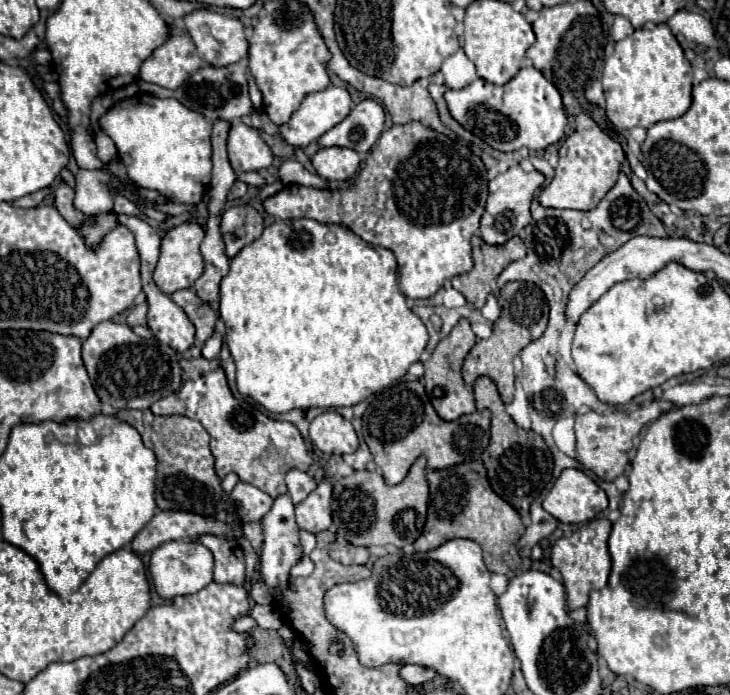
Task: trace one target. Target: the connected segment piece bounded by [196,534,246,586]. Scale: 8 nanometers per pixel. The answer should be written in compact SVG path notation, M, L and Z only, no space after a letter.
M202 534L196 538L196 542L214 554L214 582L236 586L244 584L244 556L236 540L220 538L216 534Z

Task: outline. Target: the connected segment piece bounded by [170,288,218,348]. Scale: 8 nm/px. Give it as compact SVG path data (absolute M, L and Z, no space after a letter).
M192 288L178 290L178 292L170 294L170 298L188 314L190 322L196 328L196 342L194 344L198 348L202 348L204 342L214 334L214 324L218 320L218 312L208 302L200 300Z

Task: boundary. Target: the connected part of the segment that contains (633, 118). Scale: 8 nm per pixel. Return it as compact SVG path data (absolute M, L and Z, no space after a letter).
M666 24L638 28L632 36L616 42L614 54L604 64L606 116L618 130L630 130L636 142L644 142L646 130L660 120L682 116L692 102L692 66Z

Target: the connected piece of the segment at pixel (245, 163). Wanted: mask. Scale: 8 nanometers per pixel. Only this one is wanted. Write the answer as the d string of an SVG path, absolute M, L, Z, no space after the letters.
M234 122L228 134L228 158L236 174L258 172L272 164L272 150L258 130L244 122Z

